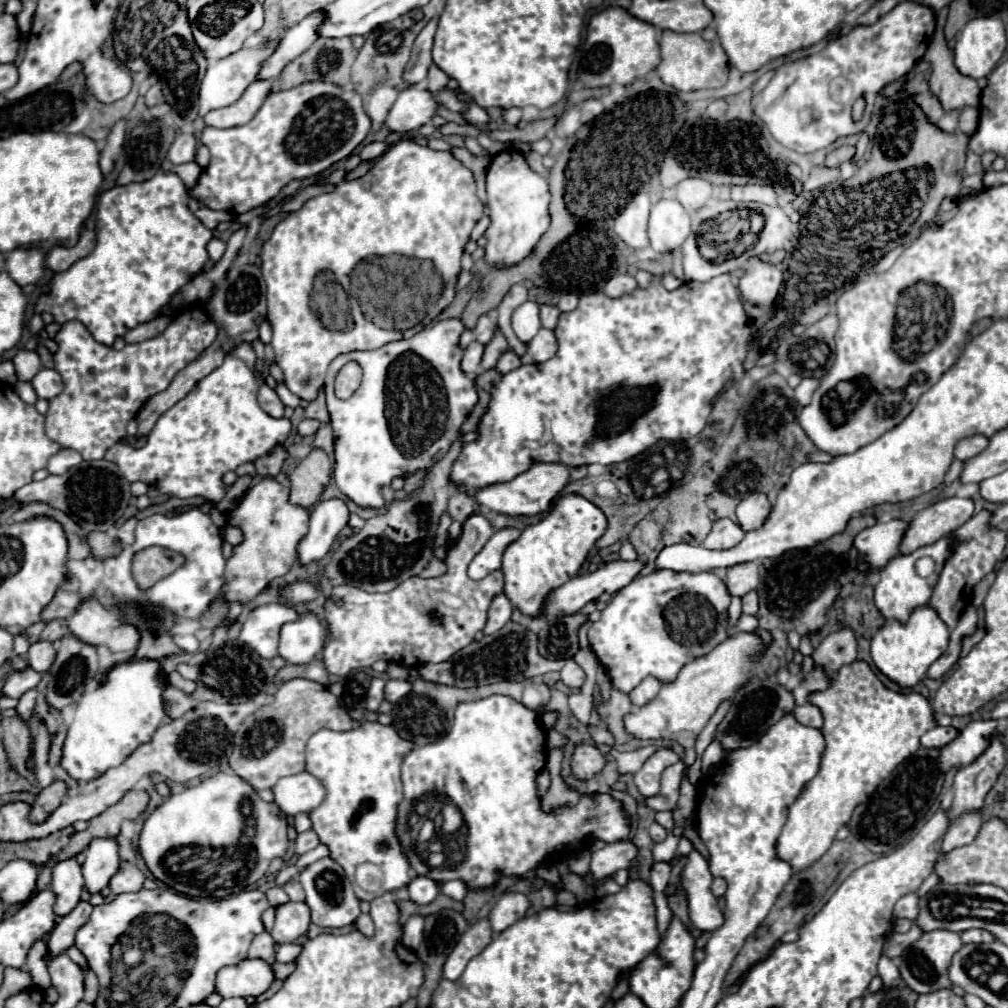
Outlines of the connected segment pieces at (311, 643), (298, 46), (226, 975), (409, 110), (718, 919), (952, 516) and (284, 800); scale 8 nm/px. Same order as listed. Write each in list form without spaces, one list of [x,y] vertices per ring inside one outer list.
[[[311,613],[301,615],[299,621],[285,623],[281,629],[279,655],[293,665],[309,663],[317,651],[323,649],[325,629],[319,619]]]
[[[311,13],[311,15],[307,15],[303,21],[299,21],[295,27],[291,27],[289,31],[285,31],[279,47],[277,47],[277,49],[273,51],[273,55],[261,65],[261,71],[259,71],[259,75],[257,75],[257,81],[277,77],[289,61],[293,61],[293,59],[299,57],[305,49],[309,49],[309,45],[319,37],[319,35],[317,35],[317,27],[321,25],[321,19],[323,19],[321,13]]]
[[[245,959],[233,967],[223,967],[217,975],[221,997],[259,997],[275,981],[273,967],[263,959]]]
[[[407,87],[399,93],[393,103],[385,125],[395,133],[409,133],[429,123],[437,111],[437,101],[429,91],[419,91],[415,87]]]
[[[699,851],[687,855],[687,865],[683,869],[683,889],[689,899],[689,917],[699,931],[715,931],[723,925],[725,917],[717,905],[717,897],[711,893],[713,875],[709,871],[707,859]]]
[[[951,497],[919,511],[911,521],[899,543],[899,555],[909,555],[919,547],[931,545],[947,537],[953,529],[973,515],[973,501]]]
[[[303,771],[301,775],[279,779],[273,787],[273,795],[275,805],[287,817],[293,817],[297,813],[309,813],[313,807],[321,805],[321,799],[325,799],[325,789],[321,787],[319,779],[313,779],[313,775]]]

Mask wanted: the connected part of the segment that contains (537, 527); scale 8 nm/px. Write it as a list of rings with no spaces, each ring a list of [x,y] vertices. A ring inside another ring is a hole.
[[[563,495],[541,521],[529,525],[517,541],[513,541],[503,555],[505,597],[531,619],[547,617],[547,595],[573,579],[587,559],[589,549],[605,533],[607,519],[601,509],[581,495]]]

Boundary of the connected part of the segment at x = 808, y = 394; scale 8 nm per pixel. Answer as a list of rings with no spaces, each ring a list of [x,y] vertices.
[[[803,379],[803,381],[799,383],[799,387],[795,389],[795,401],[797,401],[801,407],[809,405],[809,403],[811,403],[811,397],[813,397],[813,393],[815,393],[817,387],[819,387],[819,381],[817,381],[817,379]]]

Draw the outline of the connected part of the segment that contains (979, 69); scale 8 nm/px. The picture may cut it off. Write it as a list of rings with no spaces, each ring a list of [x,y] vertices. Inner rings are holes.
[[[998,15],[971,19],[957,35],[953,55],[961,75],[981,79],[987,77],[1007,47],[1005,25]]]

